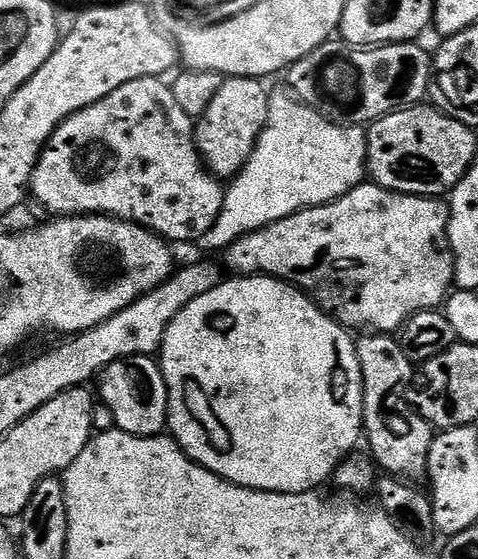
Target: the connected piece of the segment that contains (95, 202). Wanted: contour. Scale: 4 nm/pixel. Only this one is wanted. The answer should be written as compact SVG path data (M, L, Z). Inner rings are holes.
M163 77L130 80L130 84L122 84L122 88L110 92L110 96L98 100L98 104L90 104L90 108L82 108L74 116L70 116L54 131L51 140L44 147L44 151L40 153L40 159L32 173L30 187L31 197L33 199L36 197L49 210L49 215L107 214L110 218L120 218L124 222L133 222L139 226L144 226L169 244L177 244L176 242L192 242L192 244L196 244L199 243L200 237L206 232L210 232L210 228L216 223L218 216L222 212L225 187L222 185L221 179L217 178L204 165L204 159L200 156L200 149L196 146L194 119L186 116L186 112L182 112L182 107L174 100L171 85L164 81Z

